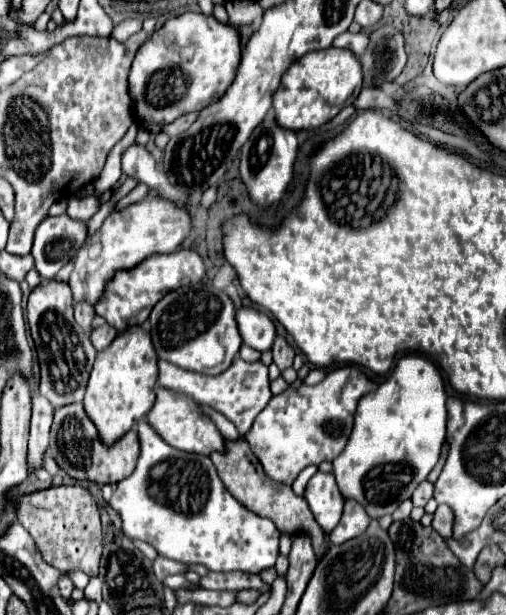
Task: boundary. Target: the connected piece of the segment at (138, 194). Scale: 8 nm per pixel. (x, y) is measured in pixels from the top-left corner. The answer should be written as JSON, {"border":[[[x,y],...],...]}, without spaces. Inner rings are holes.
{"border":[[[140,183],[129,194],[127,194],[124,198],[119,200],[114,210],[122,210],[123,208],[129,206],[129,204],[134,204],[135,202],[143,200],[146,197],[148,190],[149,188],[147,185]]]}

